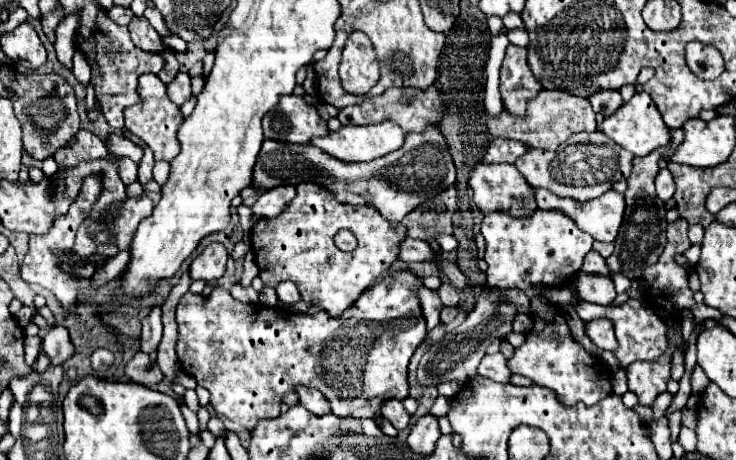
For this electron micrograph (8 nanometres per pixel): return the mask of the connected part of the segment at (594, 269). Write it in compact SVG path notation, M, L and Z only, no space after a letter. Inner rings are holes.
M592 249L592 251L588 251L588 255L586 255L586 259L584 259L582 271L590 271L590 273L596 273L596 275L606 275L606 273L608 273L606 259Z

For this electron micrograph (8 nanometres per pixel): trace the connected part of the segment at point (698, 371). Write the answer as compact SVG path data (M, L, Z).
M696 365L694 369L692 369L692 375L690 375L690 385L692 385L692 395L700 395L704 389L706 389L706 385L708 385L710 381L706 379L706 373L702 371L702 367Z

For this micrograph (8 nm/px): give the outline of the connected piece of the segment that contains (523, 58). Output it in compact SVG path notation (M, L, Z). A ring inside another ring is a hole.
M508 45L500 67L500 93L506 111L514 117L526 117L526 105L544 87L528 67L528 51L524 47Z

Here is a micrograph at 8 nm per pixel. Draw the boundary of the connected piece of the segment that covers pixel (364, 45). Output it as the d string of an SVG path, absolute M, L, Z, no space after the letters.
M356 31L348 37L342 63L340 63L340 79L348 93L368 93L380 77L378 59L372 49L370 39Z

